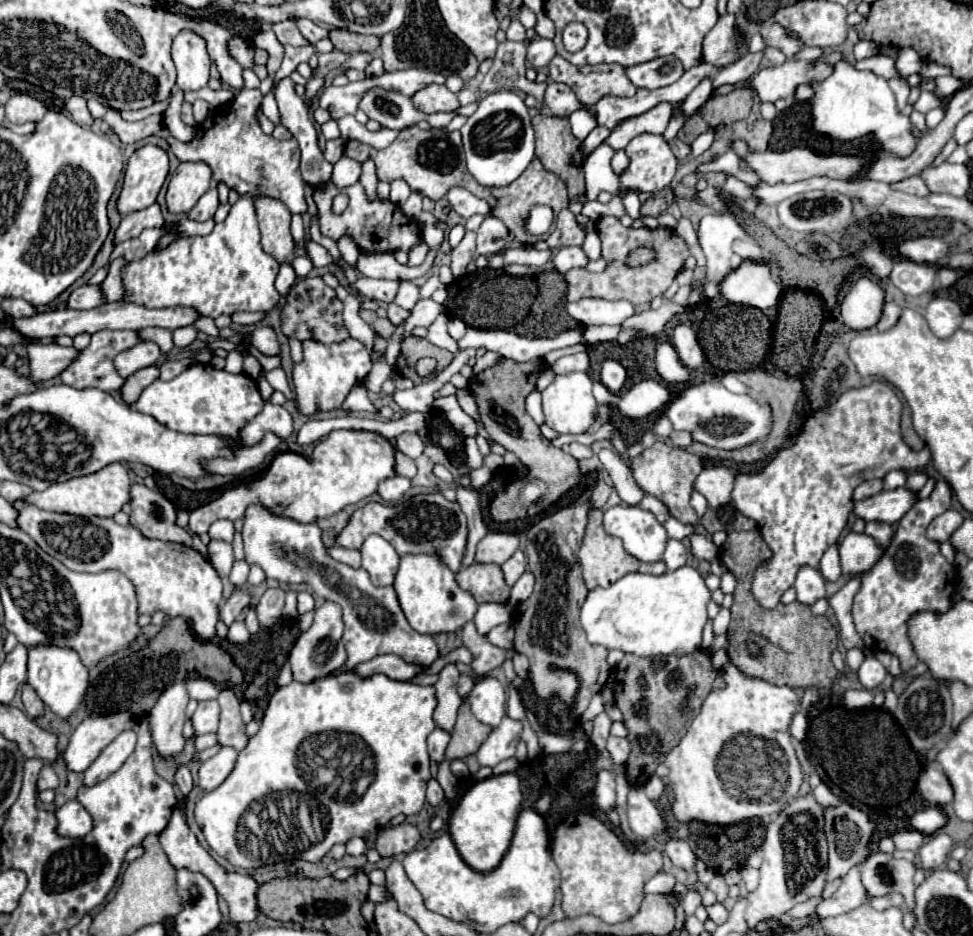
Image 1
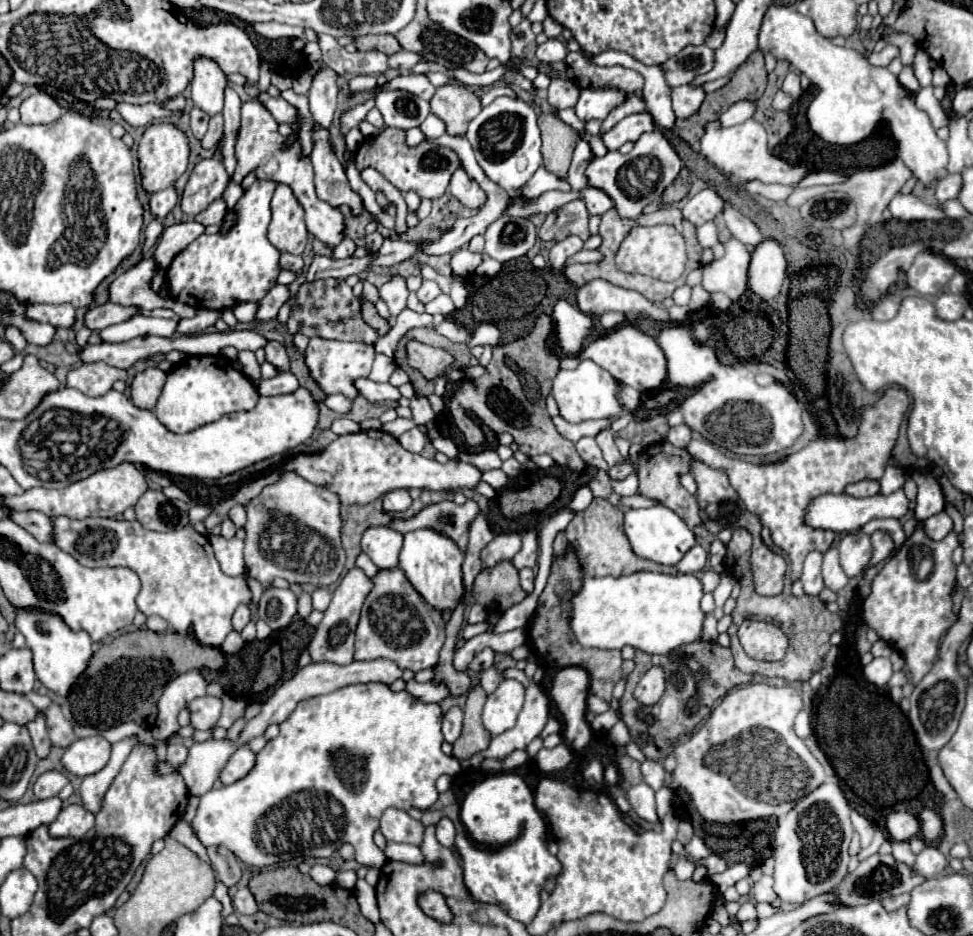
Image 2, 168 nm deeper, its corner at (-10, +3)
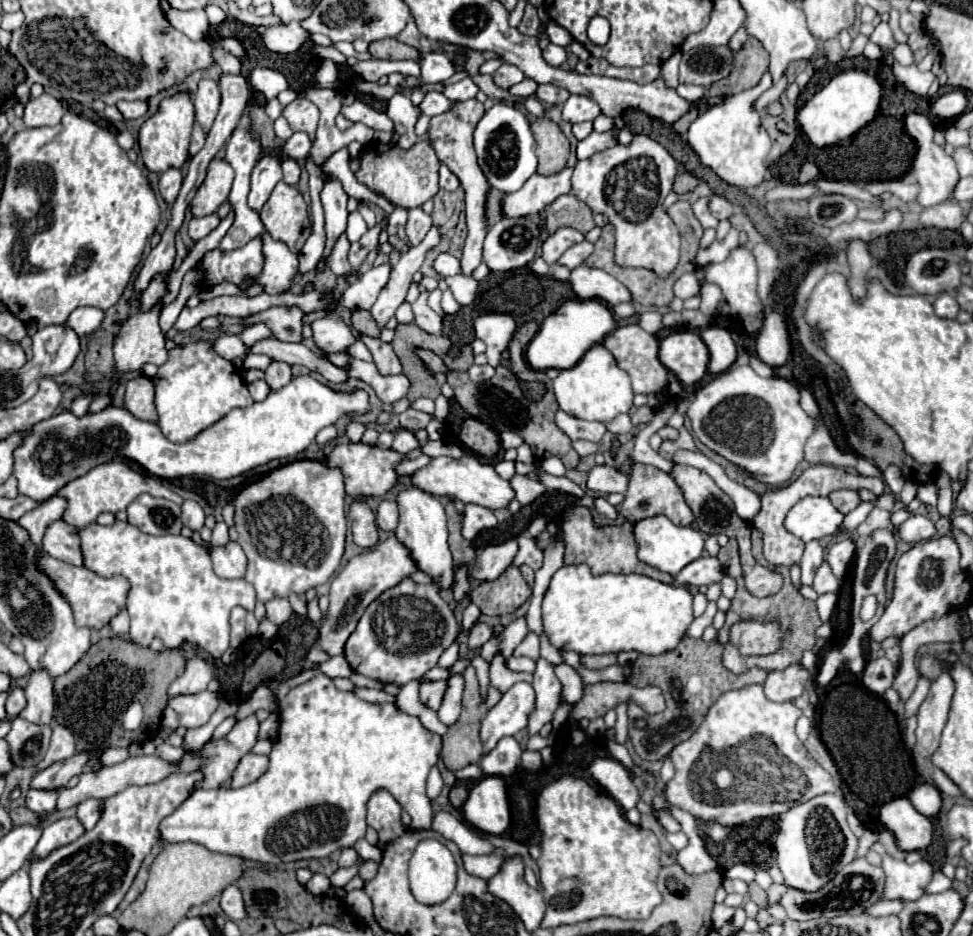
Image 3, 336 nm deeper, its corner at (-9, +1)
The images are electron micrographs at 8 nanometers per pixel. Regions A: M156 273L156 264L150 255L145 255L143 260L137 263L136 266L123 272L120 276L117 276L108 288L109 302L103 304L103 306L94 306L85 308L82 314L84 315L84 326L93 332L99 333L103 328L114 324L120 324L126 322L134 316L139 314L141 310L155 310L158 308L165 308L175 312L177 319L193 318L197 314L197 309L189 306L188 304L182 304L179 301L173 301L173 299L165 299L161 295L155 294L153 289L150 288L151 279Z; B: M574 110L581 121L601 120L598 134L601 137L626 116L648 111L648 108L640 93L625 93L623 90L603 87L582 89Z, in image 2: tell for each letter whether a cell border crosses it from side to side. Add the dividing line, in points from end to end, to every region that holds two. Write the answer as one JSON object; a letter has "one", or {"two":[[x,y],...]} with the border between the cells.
{"A":{"two":[[110,301],[120,305],[134,305],[139,308]]},"B":{"two":[[628,93],[626,99],[615,107],[602,121]]}}

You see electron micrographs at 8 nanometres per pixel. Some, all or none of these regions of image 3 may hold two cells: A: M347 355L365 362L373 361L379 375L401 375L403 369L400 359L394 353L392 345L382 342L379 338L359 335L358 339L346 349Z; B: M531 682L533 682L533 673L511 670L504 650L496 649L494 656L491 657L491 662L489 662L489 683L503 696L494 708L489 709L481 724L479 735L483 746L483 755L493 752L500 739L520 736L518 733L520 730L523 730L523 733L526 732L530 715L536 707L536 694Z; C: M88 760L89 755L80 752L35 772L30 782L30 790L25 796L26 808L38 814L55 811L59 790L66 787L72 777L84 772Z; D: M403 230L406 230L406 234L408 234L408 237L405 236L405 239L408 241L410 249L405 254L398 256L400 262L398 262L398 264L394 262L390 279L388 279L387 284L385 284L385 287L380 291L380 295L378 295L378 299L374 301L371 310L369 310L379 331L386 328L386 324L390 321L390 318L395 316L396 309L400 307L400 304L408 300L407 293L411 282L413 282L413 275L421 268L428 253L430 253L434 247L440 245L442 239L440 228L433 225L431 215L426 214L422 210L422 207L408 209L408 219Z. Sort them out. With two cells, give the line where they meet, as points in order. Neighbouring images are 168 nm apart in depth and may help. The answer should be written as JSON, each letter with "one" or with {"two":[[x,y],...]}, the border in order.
{"A":{"two":[[358,339],[371,353],[373,360]]},"B":{"two":[[530,683],[517,681],[502,694]]},"C":{"two":[[30,789],[44,790],[58,791]]},"D":{"two":[[432,224],[421,240],[410,247]]}}

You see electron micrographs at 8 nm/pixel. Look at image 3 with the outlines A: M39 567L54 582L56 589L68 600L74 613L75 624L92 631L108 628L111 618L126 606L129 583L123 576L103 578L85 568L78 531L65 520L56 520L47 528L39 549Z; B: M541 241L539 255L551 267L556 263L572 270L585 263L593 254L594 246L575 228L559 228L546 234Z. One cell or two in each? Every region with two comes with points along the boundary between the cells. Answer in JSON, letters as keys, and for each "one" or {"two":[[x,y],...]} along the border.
{"A":{"two":[[40,548],[54,558],[61,559],[74,566],[84,567]]},"B":{"two":[[584,239],[572,245],[557,262]]}}

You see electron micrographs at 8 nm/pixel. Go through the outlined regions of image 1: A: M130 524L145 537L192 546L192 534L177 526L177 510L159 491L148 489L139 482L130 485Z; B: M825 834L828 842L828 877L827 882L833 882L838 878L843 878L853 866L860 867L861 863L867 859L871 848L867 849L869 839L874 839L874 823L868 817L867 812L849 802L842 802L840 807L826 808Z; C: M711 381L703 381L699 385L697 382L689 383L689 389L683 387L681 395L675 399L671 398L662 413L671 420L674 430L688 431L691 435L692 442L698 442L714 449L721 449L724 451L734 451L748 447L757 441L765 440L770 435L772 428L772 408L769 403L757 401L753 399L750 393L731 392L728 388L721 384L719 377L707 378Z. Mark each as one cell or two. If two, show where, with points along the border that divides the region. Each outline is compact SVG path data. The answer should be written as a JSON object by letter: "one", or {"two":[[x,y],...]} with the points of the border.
{"A":"one","B":"one","C":"one"}

